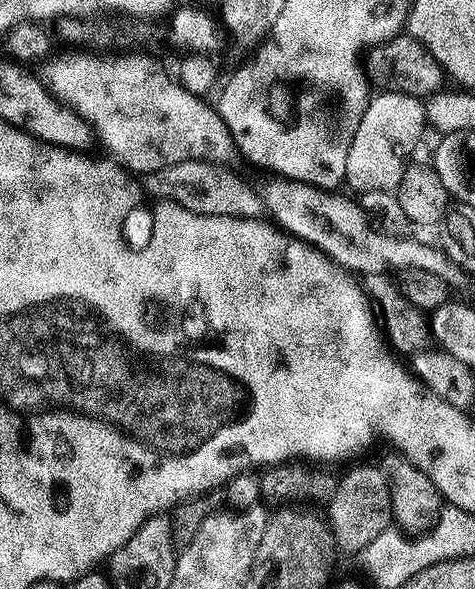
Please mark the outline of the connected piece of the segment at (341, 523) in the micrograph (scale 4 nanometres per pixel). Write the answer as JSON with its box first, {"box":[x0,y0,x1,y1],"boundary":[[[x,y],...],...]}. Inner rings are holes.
{"box":[326,466,392,555],"boundary":[[[356,466],[348,470],[337,481],[334,496],[326,503],[326,517],[332,532],[332,541],[348,554],[359,555],[378,536],[378,532],[389,529],[392,522],[389,479],[376,466]]]}

